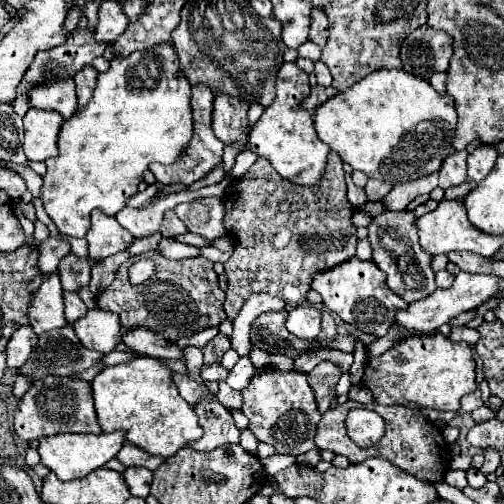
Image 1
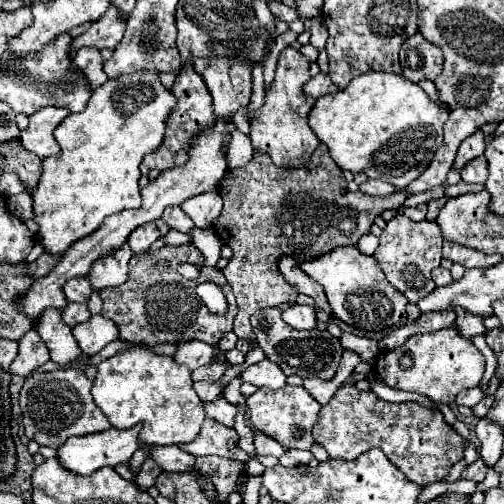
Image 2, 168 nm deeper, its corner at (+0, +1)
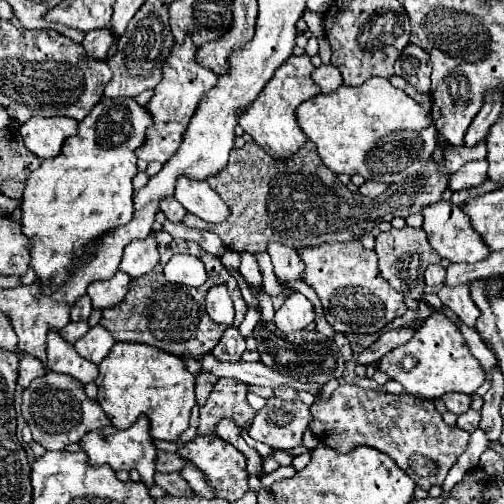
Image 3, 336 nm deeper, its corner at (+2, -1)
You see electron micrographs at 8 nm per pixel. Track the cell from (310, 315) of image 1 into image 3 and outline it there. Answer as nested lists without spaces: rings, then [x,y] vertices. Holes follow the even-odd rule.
[[[298,292],[286,298],[286,302],[276,310],[274,316],[274,324],[282,332],[304,330],[310,322],[314,322],[314,308],[310,300]]]

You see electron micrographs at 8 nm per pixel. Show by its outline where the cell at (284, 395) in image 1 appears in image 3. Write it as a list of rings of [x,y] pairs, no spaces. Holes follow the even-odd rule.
[[[268,398],[266,406],[256,412],[248,434],[268,444],[272,450],[288,450],[302,444],[302,434],[310,424],[310,408],[302,400],[284,402]]]

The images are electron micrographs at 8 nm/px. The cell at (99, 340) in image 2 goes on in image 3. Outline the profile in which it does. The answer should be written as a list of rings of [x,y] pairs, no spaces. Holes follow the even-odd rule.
[[[94,326],[94,328],[88,330],[86,338],[80,338],[74,344],[74,350],[82,358],[86,358],[86,360],[90,360],[94,364],[100,364],[106,358],[106,354],[110,352],[112,346],[114,346],[112,334],[106,328],[102,328],[102,326]]]

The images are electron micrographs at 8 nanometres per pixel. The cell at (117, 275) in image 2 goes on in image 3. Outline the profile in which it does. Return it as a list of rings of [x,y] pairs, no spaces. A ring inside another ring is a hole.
[[[120,270],[110,280],[90,284],[88,296],[92,300],[94,310],[106,310],[106,308],[112,308],[118,302],[122,302],[122,298],[126,296],[128,284],[130,284],[130,278],[126,278],[126,274],[122,274]]]

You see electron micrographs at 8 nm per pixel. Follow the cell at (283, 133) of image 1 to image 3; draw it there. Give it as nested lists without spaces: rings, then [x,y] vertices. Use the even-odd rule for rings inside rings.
[[[308,54],[290,56],[286,60],[286,66],[282,66],[282,70],[274,74],[274,78],[264,86],[258,98],[254,98],[254,102],[250,102],[250,106],[238,116],[238,124],[244,128],[244,132],[252,136],[252,140],[274,160],[294,156],[302,142],[306,142],[306,134],[296,122],[296,108],[320,92],[318,84],[310,76],[312,72],[314,66]]]

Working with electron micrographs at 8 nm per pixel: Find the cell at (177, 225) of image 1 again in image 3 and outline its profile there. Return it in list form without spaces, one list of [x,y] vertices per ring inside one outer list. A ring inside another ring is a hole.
[[[162,198],[160,200],[160,210],[166,214],[166,218],[170,222],[182,222],[182,218],[186,216],[186,210],[182,208],[182,204],[174,198]]]

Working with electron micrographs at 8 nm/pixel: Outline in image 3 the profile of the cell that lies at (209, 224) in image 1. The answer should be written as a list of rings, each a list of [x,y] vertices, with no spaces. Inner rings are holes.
[[[178,176],[174,198],[194,216],[204,222],[220,224],[230,216],[230,208],[224,200],[210,188],[206,180],[192,180],[188,176]]]

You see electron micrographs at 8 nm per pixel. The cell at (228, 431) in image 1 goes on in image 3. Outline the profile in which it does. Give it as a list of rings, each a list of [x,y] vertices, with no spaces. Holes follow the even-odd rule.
[[[196,436],[192,442],[186,442],[182,450],[178,450],[184,458],[188,458],[206,478],[206,482],[214,488],[216,498],[226,498],[234,502],[248,492],[248,474],[246,474],[246,458],[240,450],[230,446],[218,436]]]

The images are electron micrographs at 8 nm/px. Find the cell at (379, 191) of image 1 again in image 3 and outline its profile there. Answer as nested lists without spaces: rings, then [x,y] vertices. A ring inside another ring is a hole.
[[[366,180],[366,182],[360,186],[360,194],[362,194],[362,196],[368,196],[368,198],[376,198],[376,196],[380,196],[386,188],[388,188],[388,184],[374,182],[374,180]]]

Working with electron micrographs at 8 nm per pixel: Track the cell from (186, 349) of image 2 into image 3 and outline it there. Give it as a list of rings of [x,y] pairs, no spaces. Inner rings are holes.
[[[212,354],[200,360],[204,372],[212,372],[218,378],[238,378],[244,384],[256,384],[256,386],[268,386],[268,388],[278,388],[278,386],[292,386],[294,390],[306,390],[314,396],[320,396],[322,386],[320,384],[304,384],[298,382],[292,376],[284,376],[274,372],[262,362],[218,362]]]

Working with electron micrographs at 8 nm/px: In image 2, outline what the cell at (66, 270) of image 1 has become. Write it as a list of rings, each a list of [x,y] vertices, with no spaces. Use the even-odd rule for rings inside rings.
[[[86,276],[82,278],[72,278],[68,280],[68,284],[64,284],[64,294],[68,302],[88,302],[90,294],[92,294],[92,284]]]

